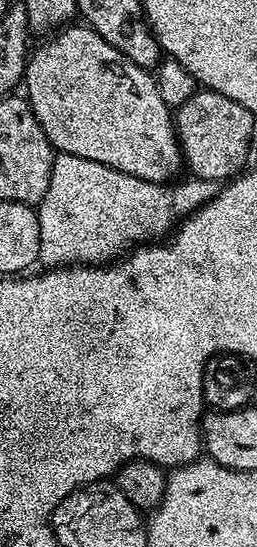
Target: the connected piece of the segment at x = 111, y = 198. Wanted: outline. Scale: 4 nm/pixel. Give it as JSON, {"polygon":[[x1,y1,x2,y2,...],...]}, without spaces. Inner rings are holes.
{"polygon":[[55,154,48,193,36,207,40,221,39,260,50,269,63,265,106,265,139,245,169,236,181,220,199,211,220,190,212,179,184,179,153,183,100,165,100,161]]}

